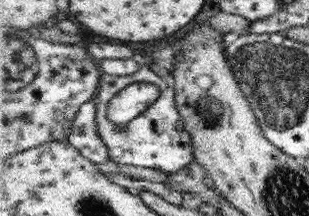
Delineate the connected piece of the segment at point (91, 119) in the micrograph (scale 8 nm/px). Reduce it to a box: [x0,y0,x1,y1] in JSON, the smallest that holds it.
[68,99,111,163]

